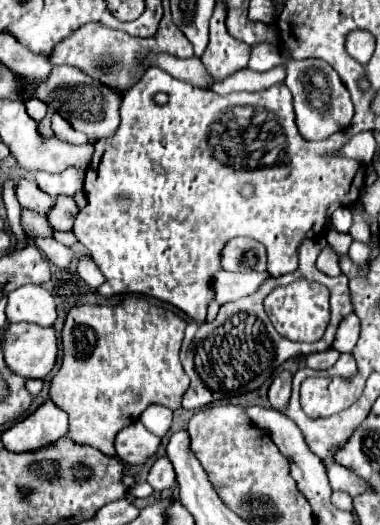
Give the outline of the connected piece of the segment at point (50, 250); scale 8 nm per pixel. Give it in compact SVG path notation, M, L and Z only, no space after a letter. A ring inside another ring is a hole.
M36 239L36 247L58 267L68 267L74 259L74 251L56 239Z

